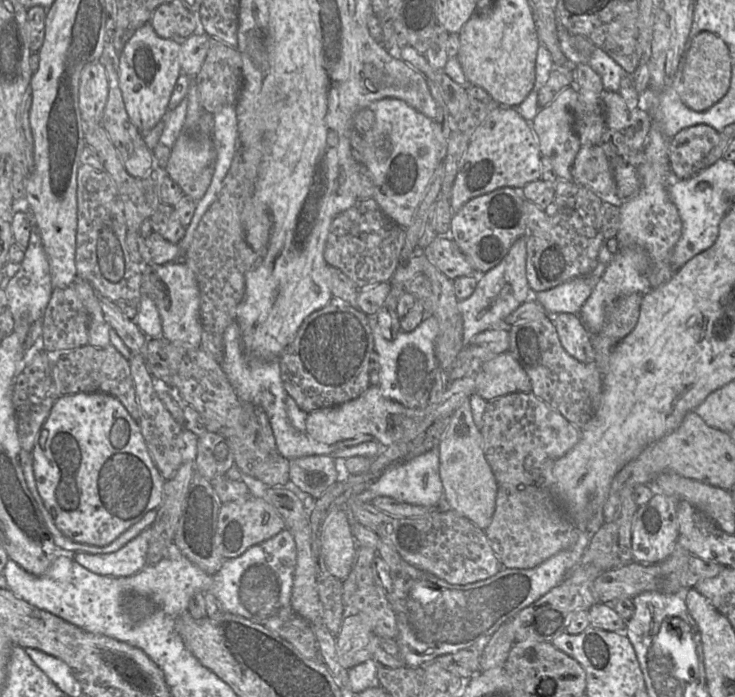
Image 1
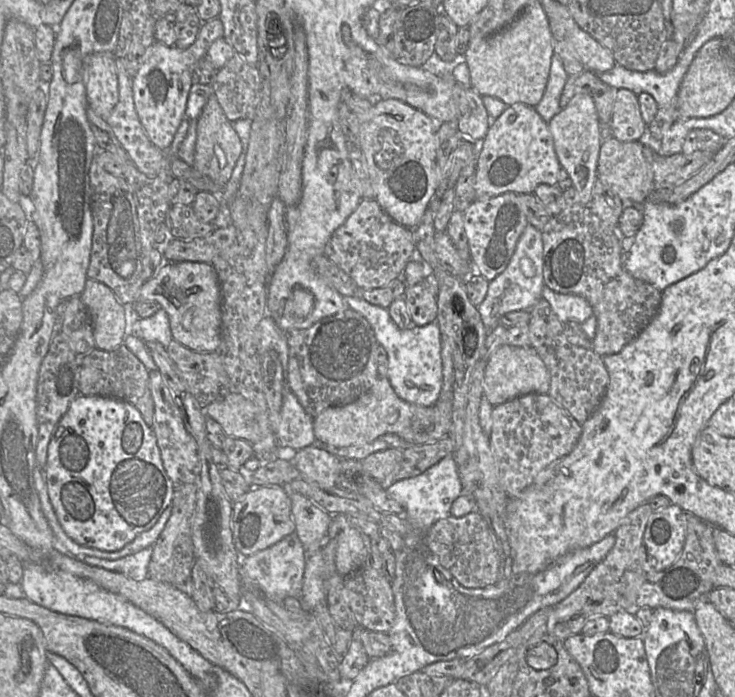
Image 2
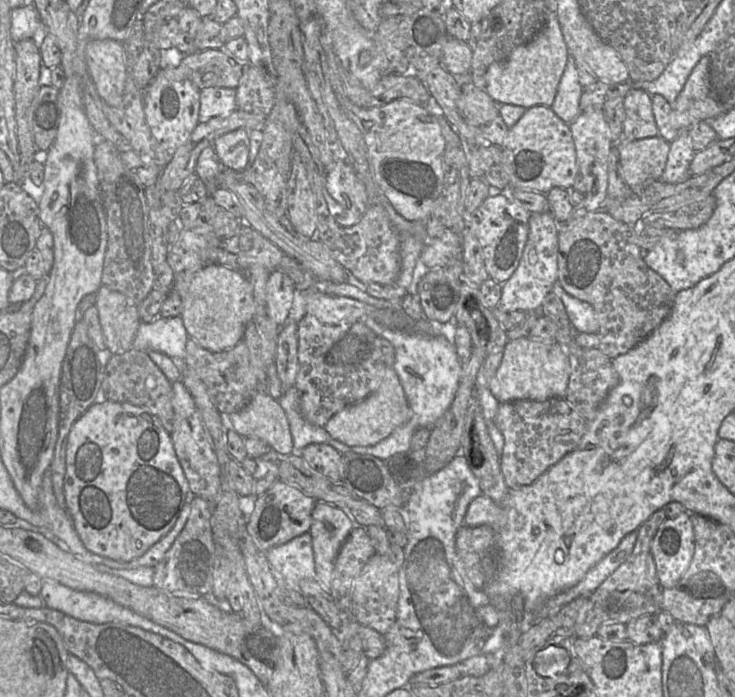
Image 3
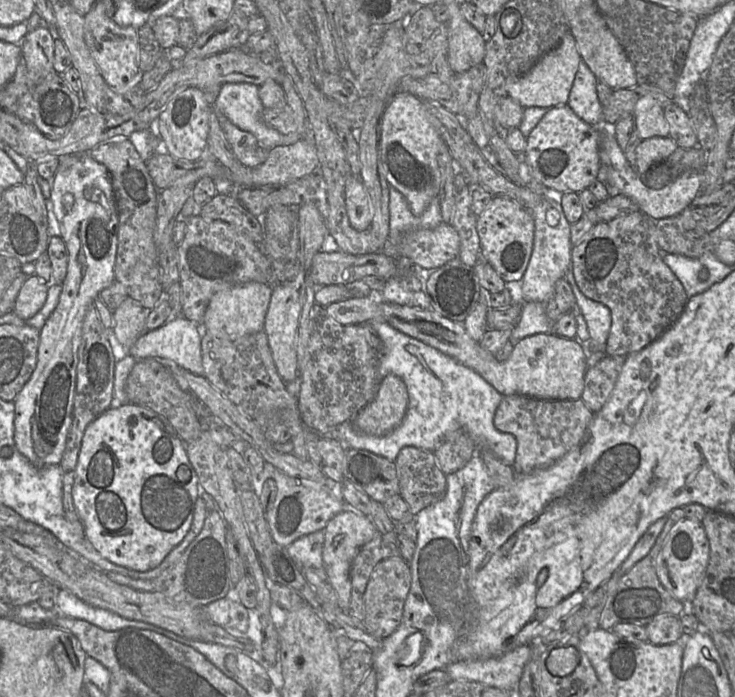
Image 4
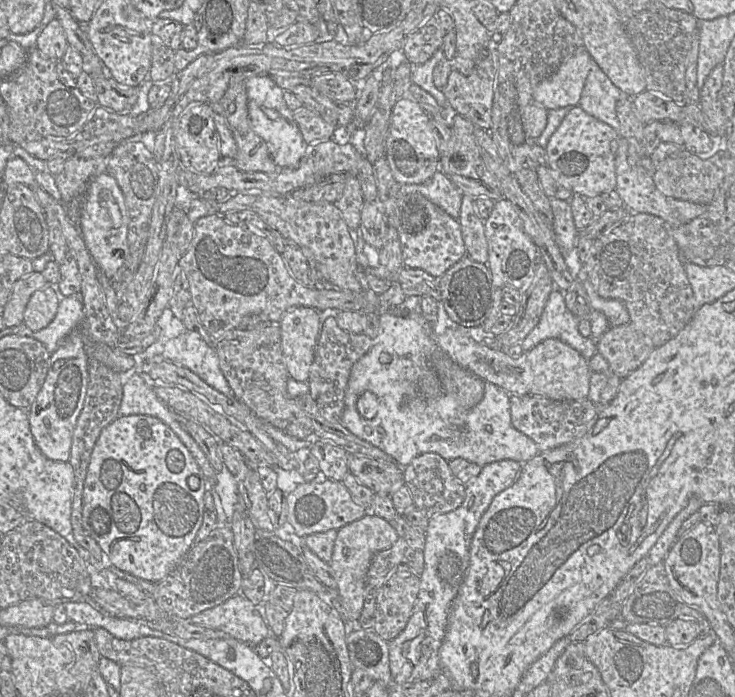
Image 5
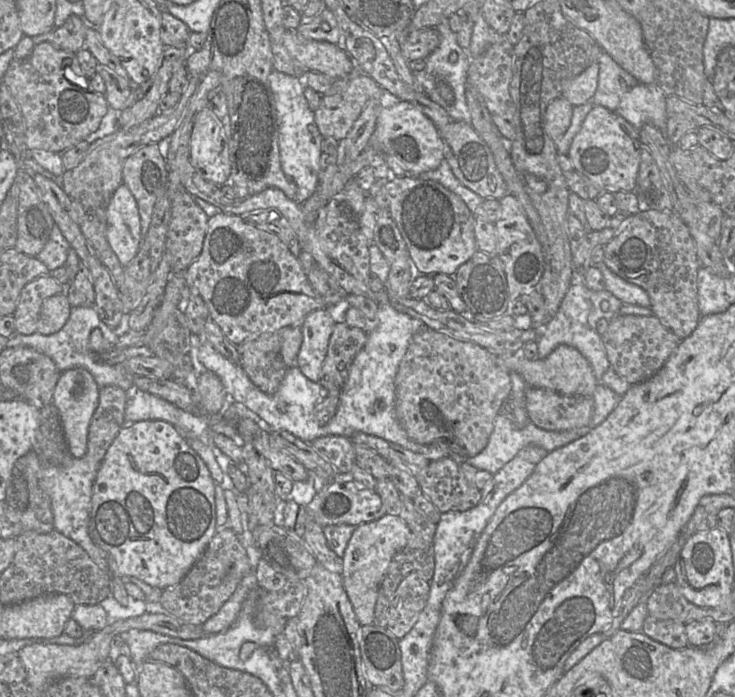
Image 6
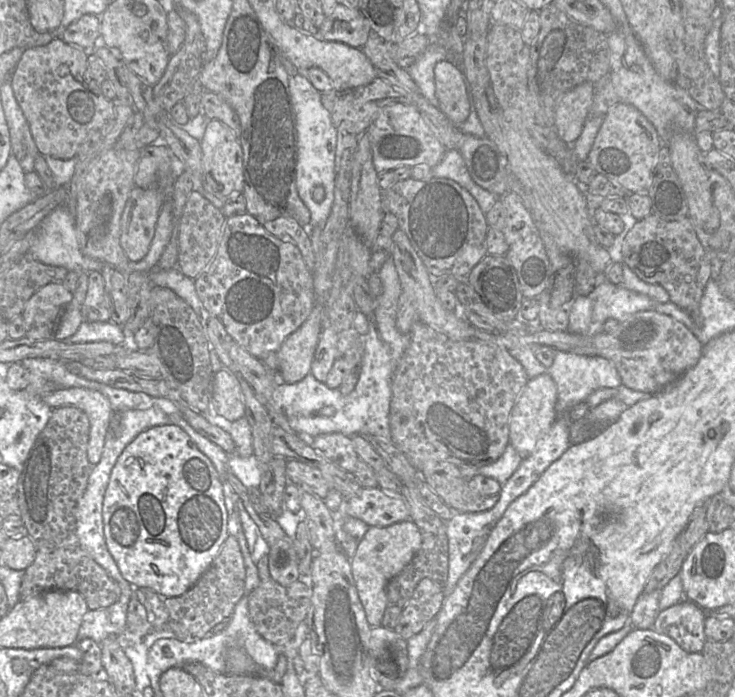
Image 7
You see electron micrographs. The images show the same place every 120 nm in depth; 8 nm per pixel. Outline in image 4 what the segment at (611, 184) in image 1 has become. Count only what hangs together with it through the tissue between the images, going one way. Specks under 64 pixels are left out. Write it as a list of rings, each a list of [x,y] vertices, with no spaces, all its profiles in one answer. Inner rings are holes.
[[[670,137],[643,139],[636,147],[635,170],[643,176],[655,166],[663,163],[678,146]]]

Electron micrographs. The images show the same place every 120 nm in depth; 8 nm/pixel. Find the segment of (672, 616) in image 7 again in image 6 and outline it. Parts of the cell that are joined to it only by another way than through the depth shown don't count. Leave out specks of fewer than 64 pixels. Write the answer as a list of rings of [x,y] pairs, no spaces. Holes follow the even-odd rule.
[[[648,616],[644,621],[642,633],[673,649],[689,646],[685,624],[672,620],[659,620]]]

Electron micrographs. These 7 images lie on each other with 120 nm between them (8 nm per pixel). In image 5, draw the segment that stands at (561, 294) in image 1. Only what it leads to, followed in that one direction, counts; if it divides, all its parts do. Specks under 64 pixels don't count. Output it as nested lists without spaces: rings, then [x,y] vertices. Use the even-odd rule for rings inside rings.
[[[584,268],[577,273],[576,278],[583,283],[588,294],[591,308],[602,312],[608,319],[610,327],[629,323],[630,316],[625,305],[617,299],[605,299],[600,297],[594,290]]]

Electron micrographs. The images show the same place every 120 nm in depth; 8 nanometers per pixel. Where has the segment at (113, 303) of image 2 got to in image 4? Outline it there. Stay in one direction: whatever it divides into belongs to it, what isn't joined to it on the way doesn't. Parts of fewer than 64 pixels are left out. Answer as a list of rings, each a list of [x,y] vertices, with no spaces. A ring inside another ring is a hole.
[[[127,298],[113,311],[113,333],[118,342],[129,350],[146,329],[147,316],[152,309],[146,309],[139,302]]]

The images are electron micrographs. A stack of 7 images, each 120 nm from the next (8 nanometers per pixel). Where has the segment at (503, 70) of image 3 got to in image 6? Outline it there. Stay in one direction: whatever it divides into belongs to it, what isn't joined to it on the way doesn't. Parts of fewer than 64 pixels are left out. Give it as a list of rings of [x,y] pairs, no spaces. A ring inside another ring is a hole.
[[[593,63],[564,85],[561,96],[566,98],[573,106],[588,103],[597,90],[598,78],[599,64]]]

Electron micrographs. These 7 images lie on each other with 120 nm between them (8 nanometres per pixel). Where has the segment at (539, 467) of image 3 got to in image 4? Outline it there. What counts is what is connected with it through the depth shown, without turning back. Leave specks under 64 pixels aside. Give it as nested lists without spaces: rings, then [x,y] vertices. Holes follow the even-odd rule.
[[[521,395],[504,396],[494,415],[497,430],[512,434],[517,441],[512,464],[517,477],[557,462],[582,440],[594,413],[582,400],[536,399]]]

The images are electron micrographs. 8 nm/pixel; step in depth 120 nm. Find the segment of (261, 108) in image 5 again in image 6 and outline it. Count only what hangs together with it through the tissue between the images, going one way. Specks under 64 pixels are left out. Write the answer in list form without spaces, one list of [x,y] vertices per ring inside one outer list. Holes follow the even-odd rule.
[[[272,71],[269,82],[275,93],[281,115],[281,166],[285,175],[293,181],[297,191],[297,202],[302,205],[315,192],[322,172],[322,147],[319,146],[320,155],[319,159],[316,159],[319,142],[313,143],[313,141],[320,141],[320,136],[317,132],[315,135],[309,134],[307,130],[310,128],[310,121],[315,122],[315,114],[304,96],[306,87],[300,77]]]

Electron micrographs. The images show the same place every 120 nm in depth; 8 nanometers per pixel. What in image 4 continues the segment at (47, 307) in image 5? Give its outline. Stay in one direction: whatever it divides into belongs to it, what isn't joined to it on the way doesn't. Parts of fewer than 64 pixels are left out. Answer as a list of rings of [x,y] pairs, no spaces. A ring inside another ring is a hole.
[[[30,275],[23,284],[14,307],[14,312],[23,320],[35,316],[44,306],[49,289],[49,282],[39,276]]]

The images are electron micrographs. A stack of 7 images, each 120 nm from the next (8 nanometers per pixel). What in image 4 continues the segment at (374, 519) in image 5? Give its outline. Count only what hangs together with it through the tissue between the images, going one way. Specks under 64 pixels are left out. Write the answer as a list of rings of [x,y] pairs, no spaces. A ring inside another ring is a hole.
[[[346,507],[332,517],[323,529],[325,539],[322,551],[323,568],[335,590],[338,606],[346,611],[351,598],[350,568],[353,559],[362,546],[380,534],[370,517]]]

